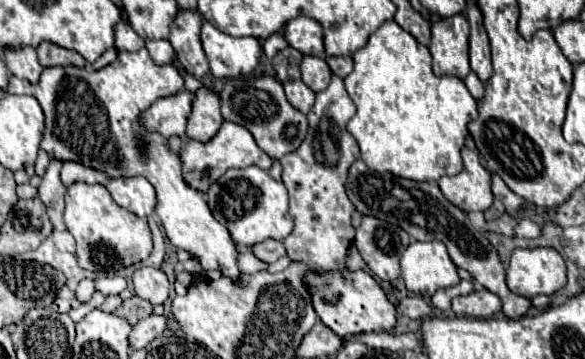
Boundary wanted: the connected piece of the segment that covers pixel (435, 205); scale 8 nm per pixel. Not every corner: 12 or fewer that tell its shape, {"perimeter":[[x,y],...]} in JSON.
{"perimeter":[[358,159],[346,191],[362,215],[416,241],[440,239],[456,267],[520,319],[498,249],[436,183],[374,173]]}

